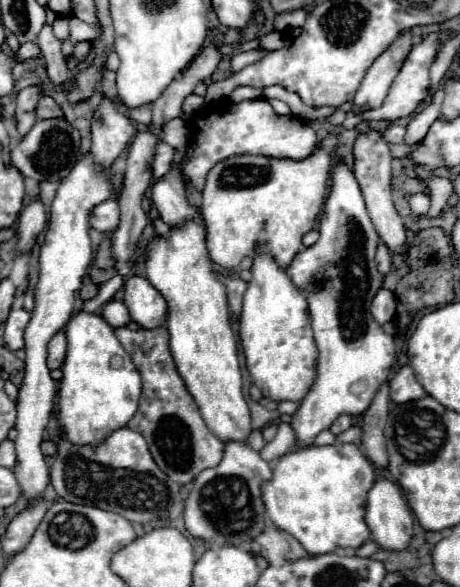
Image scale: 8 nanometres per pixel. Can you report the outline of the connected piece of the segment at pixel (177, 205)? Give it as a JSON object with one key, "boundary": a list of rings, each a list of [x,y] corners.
{"boundary":[[[173,168],[163,180],[153,184],[153,204],[157,206],[161,220],[171,228],[185,226],[187,222],[199,222],[201,226],[205,226],[203,216],[187,202],[183,178],[177,168]]]}

